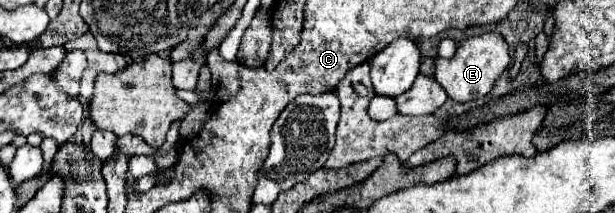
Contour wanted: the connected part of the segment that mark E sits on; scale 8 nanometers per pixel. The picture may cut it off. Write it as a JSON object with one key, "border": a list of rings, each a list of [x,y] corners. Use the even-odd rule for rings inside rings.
{"border":[[[482,33],[460,41],[454,57],[450,59],[436,57],[434,77],[444,87],[450,99],[464,103],[464,101],[484,97],[508,65],[510,65],[510,45],[504,41],[504,37],[500,33]]]}

